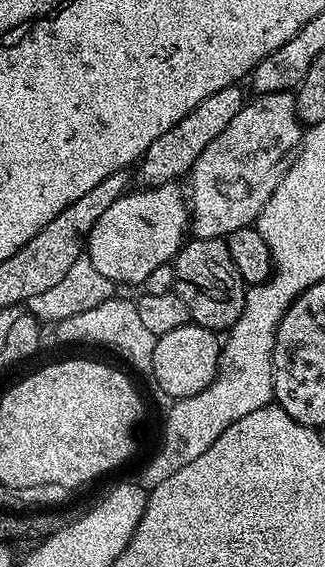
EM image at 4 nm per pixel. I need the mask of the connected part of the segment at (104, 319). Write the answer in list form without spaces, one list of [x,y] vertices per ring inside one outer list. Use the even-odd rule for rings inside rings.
[[[121,295],[108,298],[98,307],[69,316],[56,325],[56,331],[62,341],[83,341],[86,345],[103,345],[104,348],[111,349],[116,356],[123,357],[134,369],[148,371],[152,367],[152,351],[156,338],[140,320],[137,304]]]

